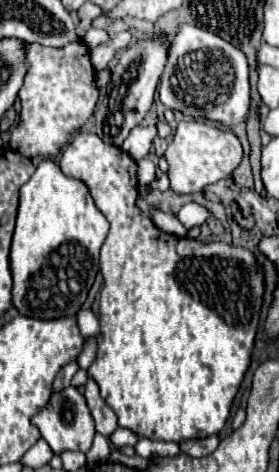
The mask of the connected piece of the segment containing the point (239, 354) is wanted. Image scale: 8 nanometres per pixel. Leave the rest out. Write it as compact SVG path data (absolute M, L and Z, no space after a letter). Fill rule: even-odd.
M77 134L67 148L61 154L59 160L61 172L69 178L77 178L81 180L89 192L91 198L95 200L95 206L101 210L101 214L109 220L109 234L107 240L101 248L101 274L105 280L105 286L101 290L101 302L99 302L99 324L101 324L101 332L97 336L97 358L95 362L89 366L89 378L93 378L101 390L101 398L111 406L111 410L117 416L117 424L119 428L127 428L131 432L135 432L139 438L149 438L153 442L159 440L167 440L167 442L187 442L187 440L199 440L199 438L207 438L211 434L217 434L227 418L229 418L229 408L231 402L239 390L239 384L243 380L243 374L249 366L249 358L251 358L251 348L253 348L253 338L255 338L255 328L257 328L257 320L259 320L259 306L261 306L261 294L263 294L263 278L261 274L257 274L257 260L255 256L245 250L245 248L235 248L223 242L199 242L199 240L191 240L191 238L179 238L173 234L167 234L163 230L159 230L151 218L147 218L139 208L137 208L137 164L135 160L121 148L115 146L105 146L101 142L101 138L97 138L95 134Z

